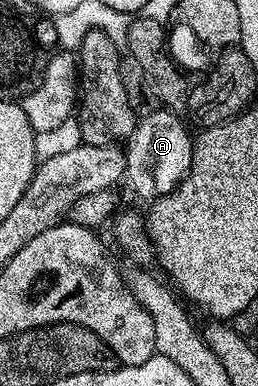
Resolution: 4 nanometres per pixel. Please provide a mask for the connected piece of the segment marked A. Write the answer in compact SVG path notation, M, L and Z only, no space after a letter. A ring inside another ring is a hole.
M166 107L152 108L136 120L135 130L125 142L127 154L126 184L135 188L139 197L158 199L177 188L191 166L193 155L193 133L187 130L178 112Z

